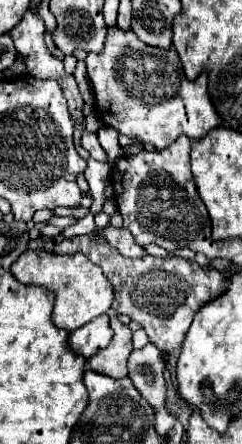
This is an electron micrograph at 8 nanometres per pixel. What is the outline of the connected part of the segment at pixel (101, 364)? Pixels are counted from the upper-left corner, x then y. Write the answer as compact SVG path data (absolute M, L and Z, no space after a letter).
M111 318L113 338L107 348L99 350L95 356L89 358L87 366L99 374L111 376L111 378L125 378L127 376L127 360L133 350L131 342L131 328L123 326L117 318Z

